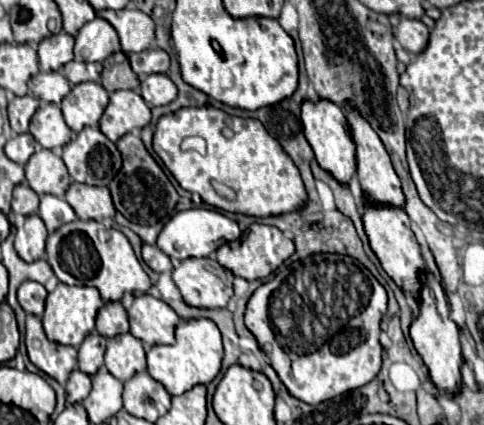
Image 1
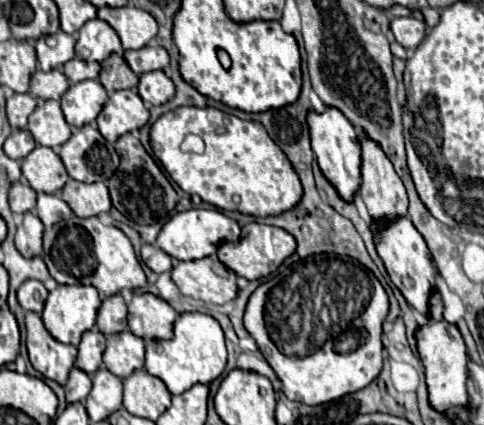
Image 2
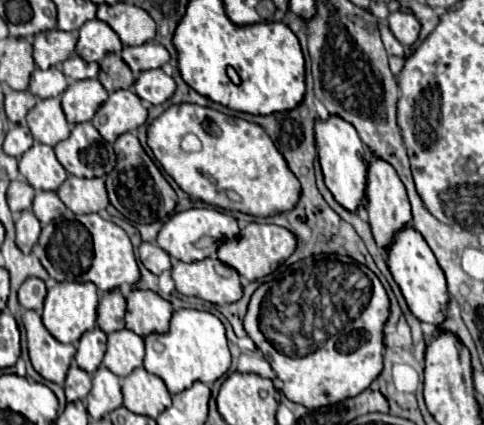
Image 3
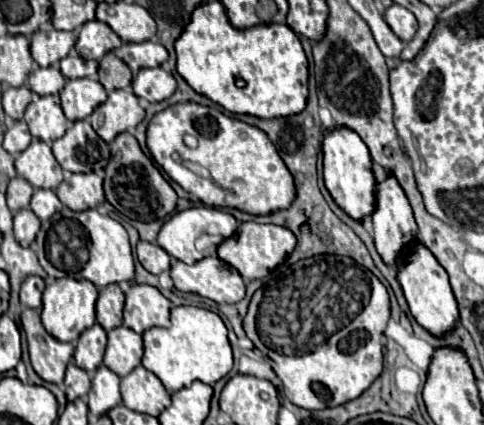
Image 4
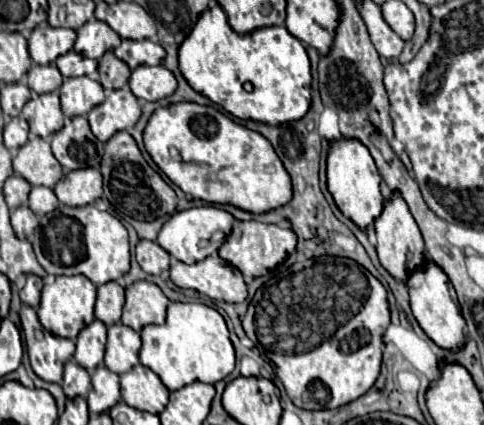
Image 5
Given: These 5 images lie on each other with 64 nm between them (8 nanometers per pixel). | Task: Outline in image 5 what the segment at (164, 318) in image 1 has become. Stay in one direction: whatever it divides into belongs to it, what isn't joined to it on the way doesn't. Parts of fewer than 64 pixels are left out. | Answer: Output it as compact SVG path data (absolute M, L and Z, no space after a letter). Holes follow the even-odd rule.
M138 280L126 286L126 304L122 312L122 324L140 332L146 324L162 324L166 316L168 298L164 292L146 280Z

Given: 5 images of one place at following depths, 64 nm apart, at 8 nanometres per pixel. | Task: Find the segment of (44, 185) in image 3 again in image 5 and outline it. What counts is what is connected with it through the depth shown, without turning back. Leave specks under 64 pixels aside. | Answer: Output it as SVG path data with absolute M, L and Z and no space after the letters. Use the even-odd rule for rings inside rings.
M30 134L28 142L18 148L18 154L12 158L12 166L14 174L26 178L32 186L52 188L62 178L62 168L52 156L50 144L36 134Z

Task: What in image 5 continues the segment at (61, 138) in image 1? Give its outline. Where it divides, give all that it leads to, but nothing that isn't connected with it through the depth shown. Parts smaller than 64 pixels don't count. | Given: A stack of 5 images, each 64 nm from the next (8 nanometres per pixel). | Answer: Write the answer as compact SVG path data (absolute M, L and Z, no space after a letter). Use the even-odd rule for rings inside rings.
M58 92L32 94L30 102L26 102L20 116L30 124L30 132L42 138L50 136L52 132L58 132L64 124L64 114L60 110Z

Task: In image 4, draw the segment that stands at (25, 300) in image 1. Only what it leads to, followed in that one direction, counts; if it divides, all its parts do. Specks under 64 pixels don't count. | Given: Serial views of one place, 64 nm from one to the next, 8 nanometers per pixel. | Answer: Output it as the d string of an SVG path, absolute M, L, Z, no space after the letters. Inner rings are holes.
M28 276L20 288L20 302L40 312L42 310L42 290L44 290L44 280L40 276Z

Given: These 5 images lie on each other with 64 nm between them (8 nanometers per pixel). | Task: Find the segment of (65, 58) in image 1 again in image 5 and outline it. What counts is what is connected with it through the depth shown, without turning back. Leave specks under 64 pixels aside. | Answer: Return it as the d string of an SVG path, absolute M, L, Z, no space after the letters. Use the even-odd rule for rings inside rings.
M48 22L38 24L28 40L28 52L34 62L50 64L58 56L72 50L76 32L70 28L52 28Z

